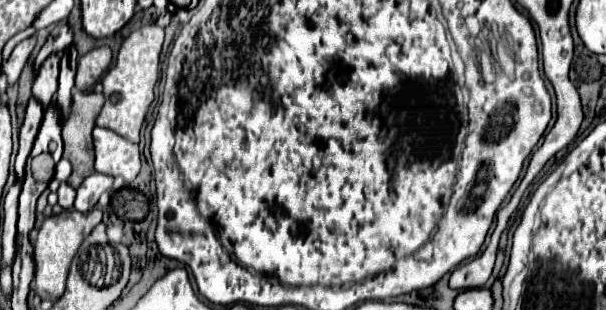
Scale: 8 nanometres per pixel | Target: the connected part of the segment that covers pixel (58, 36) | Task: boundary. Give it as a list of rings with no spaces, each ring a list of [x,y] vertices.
[[[59,23],[51,35],[47,37],[45,45],[41,47],[37,59],[35,59],[35,71],[39,69],[39,65],[51,55],[51,53],[61,53],[69,43],[73,43],[73,29],[69,27],[69,23]]]

